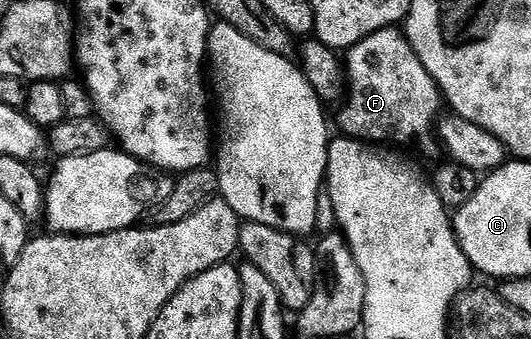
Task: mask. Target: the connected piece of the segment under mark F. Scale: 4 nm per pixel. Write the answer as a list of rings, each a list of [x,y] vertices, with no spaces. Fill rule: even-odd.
[[[397,26],[386,27],[383,31],[372,33],[345,52],[344,70],[348,80],[348,98],[337,108],[338,127],[342,130],[339,132],[343,136],[361,139],[363,143],[375,145],[398,145],[394,143],[410,143],[414,139],[415,145],[424,154],[439,154],[440,144],[436,138],[436,124],[444,107],[442,91],[428,73],[428,69],[424,69],[420,57],[412,49],[410,40]]]

